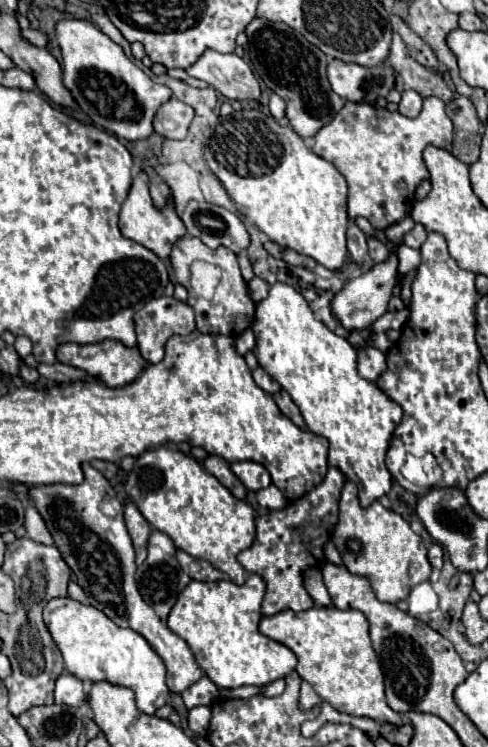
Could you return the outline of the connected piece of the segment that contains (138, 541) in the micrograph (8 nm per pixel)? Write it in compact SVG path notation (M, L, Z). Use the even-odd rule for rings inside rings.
M128 501L124 505L124 521L126 521L126 527L128 527L128 533L132 537L132 543L134 543L134 551L136 551L136 565L142 565L144 563L144 557L146 557L146 543L148 543L148 537L150 537L150 523L142 517L142 513L138 511L138 507Z

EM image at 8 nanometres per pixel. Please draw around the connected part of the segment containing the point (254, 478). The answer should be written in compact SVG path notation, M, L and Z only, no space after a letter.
M240 461L240 463L232 463L230 467L236 473L236 477L240 477L244 487L250 491L258 491L258 489L270 485L270 473L260 463Z

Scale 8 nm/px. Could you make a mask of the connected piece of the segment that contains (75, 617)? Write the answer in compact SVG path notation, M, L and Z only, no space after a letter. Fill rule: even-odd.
M72 597L52 599L44 607L44 623L52 633L52 639L62 651L64 663L70 673L90 681L110 681L114 685L128 687L136 693L136 705L142 713L154 715L160 709L170 691L166 687L166 665L162 657L150 647L150 643L132 629L118 627L110 617L92 605L84 605Z

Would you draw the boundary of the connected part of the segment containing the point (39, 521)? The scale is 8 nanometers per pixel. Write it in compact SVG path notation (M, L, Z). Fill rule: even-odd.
M30 505L26 509L26 537L30 537L36 543L42 543L42 545L54 545L54 539L46 527L46 521L34 505Z

